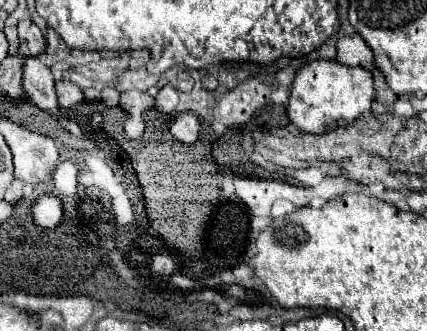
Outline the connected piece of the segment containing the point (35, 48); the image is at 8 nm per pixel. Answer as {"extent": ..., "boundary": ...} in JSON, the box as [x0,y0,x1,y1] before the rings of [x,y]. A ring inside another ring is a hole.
{"extent":[18,19,46,57],"boundary":[[[30,19],[18,23],[18,37],[20,37],[20,53],[22,53],[22,57],[32,57],[32,55],[44,53],[44,49],[46,49],[44,35]]]}

